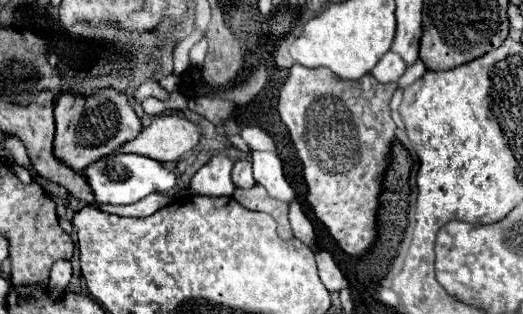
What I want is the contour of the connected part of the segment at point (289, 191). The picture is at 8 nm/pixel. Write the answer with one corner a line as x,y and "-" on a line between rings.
253,152
253,176
255,182
265,186
267,194
271,198
291,202
295,198
295,190
283,176
283,166
281,160
277,158
275,152

